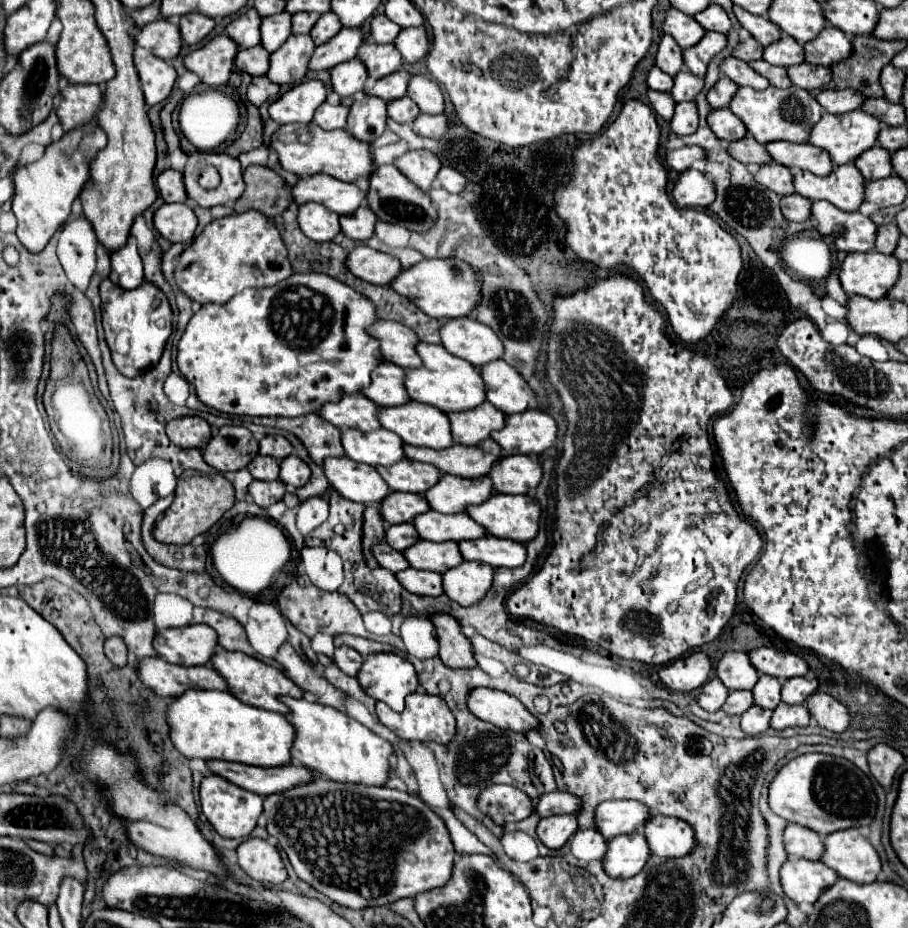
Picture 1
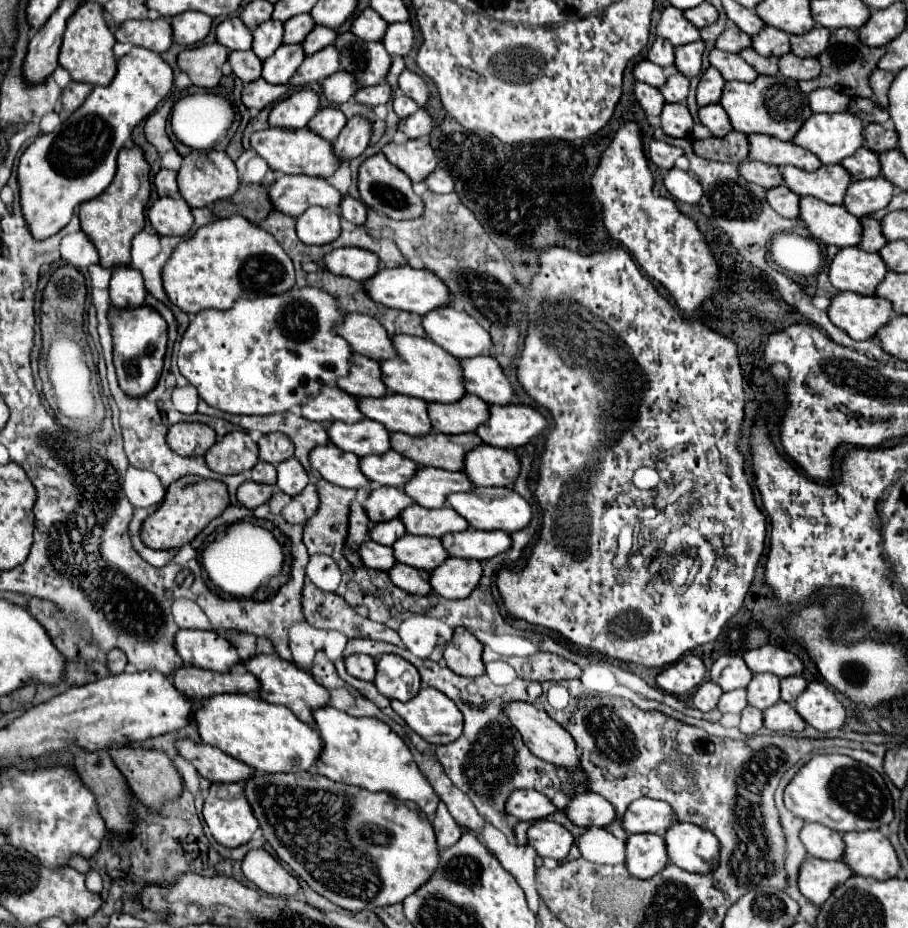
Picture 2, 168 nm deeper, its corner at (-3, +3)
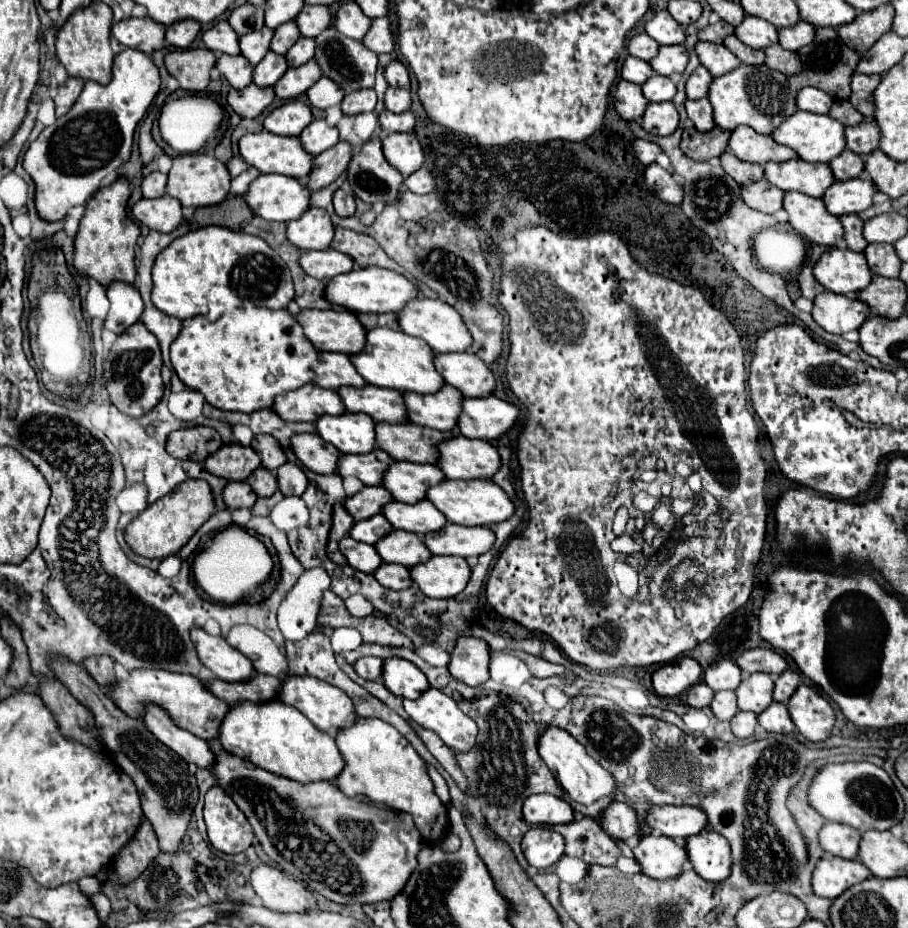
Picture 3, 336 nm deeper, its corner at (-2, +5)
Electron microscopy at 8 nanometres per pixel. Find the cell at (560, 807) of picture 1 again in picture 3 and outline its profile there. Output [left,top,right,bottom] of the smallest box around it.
[599,802,641,840]

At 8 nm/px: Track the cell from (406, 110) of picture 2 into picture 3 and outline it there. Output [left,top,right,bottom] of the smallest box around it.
[385,88,411,114]

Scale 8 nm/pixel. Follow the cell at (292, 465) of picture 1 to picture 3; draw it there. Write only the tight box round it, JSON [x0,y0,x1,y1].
[275,462,307,496]

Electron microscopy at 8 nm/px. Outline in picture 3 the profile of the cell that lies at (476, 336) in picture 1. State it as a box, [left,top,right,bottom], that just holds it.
[397,298,471,354]

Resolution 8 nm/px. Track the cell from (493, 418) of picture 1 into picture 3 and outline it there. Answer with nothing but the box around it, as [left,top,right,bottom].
[403,384,463,432]

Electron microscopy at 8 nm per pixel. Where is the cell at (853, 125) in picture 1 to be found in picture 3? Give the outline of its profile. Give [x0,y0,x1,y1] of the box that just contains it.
[771,110,845,162]

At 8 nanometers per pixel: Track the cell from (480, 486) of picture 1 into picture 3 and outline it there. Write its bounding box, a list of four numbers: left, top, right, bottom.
[383,462,445,504]

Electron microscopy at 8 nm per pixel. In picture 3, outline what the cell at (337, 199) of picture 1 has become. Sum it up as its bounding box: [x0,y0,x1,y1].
[245,174,309,222]

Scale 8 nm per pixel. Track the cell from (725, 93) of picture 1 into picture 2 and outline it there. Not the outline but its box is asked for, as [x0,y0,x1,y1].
[696,66,726,106]

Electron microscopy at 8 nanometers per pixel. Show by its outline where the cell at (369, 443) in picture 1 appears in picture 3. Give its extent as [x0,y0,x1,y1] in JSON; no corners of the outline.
[315,414,375,454]

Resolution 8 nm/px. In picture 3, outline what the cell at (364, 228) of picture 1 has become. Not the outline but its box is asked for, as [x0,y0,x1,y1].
[333,188,355,216]

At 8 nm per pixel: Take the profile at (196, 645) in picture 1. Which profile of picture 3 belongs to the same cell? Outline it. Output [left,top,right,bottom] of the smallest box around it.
[191,628,253,682]

